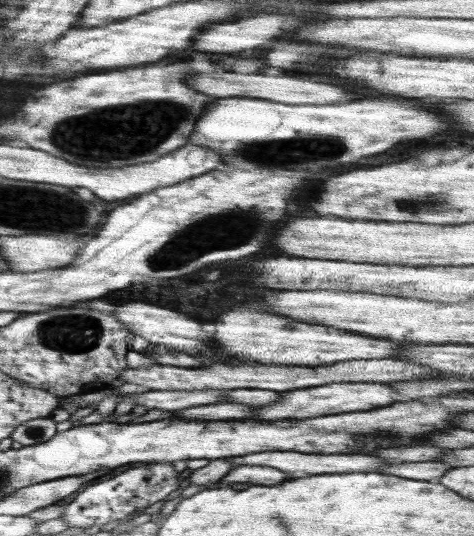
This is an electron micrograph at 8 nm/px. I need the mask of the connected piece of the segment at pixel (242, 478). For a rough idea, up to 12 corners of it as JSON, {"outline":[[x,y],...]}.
{"outline":[[242,465],[220,483],[278,485],[292,473],[260,465]]}

